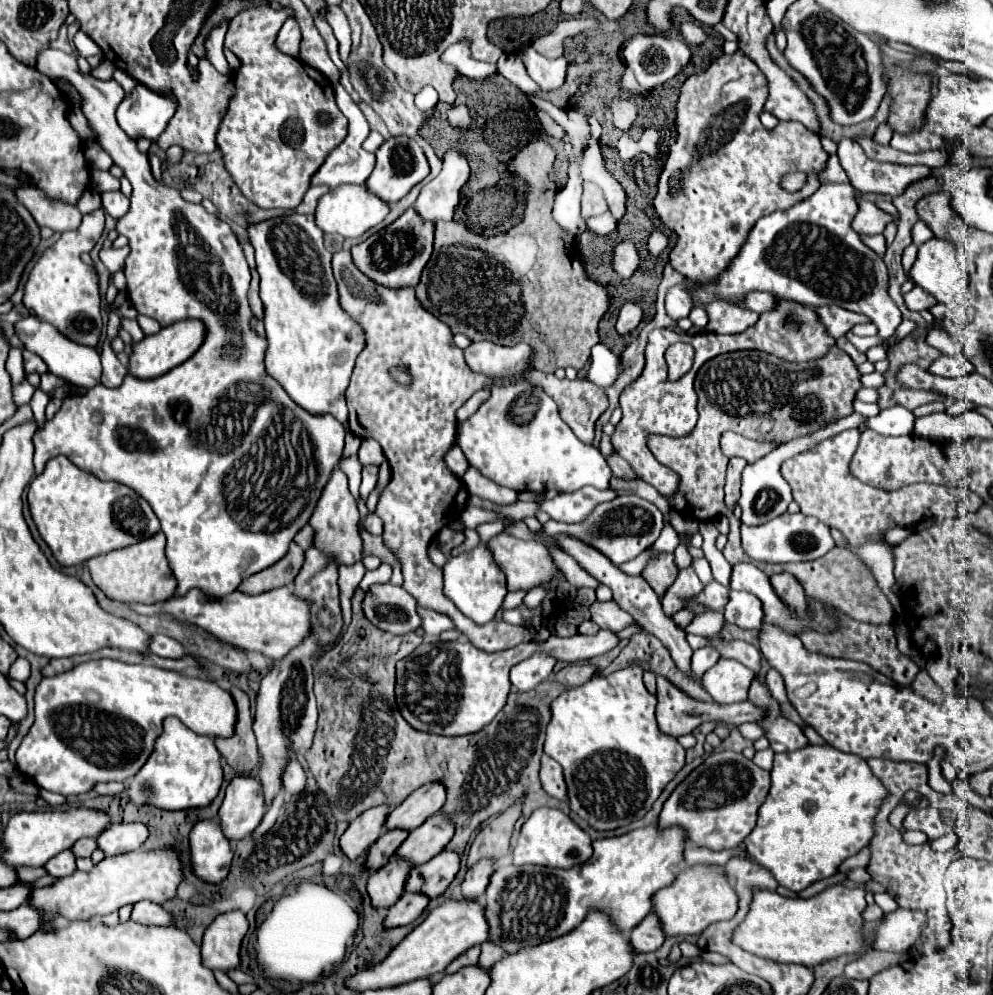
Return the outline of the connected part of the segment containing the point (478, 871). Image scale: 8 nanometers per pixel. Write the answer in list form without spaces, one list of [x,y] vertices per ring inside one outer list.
[[[484,857],[478,863],[474,863],[474,867],[470,867],[470,871],[462,883],[462,895],[466,899],[476,899],[476,901],[482,899],[494,871],[496,871],[496,859]]]

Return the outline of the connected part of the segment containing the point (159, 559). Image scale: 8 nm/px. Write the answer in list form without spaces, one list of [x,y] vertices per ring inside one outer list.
[[[158,531],[156,535],[136,545],[110,551],[100,557],[92,557],[88,561],[88,567],[90,567],[94,583],[110,599],[124,601],[124,603],[134,603],[134,601],[136,603],[158,603],[158,601],[170,599],[176,593],[176,577],[172,575],[172,569],[164,555],[164,545],[166,545],[166,537],[162,531]]]

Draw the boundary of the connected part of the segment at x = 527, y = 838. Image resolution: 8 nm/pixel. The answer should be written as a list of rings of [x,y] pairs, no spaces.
[[[536,809],[524,823],[514,847],[514,865],[542,865],[556,869],[572,869],[576,863],[586,863],[592,857],[592,839],[568,815],[558,809]]]

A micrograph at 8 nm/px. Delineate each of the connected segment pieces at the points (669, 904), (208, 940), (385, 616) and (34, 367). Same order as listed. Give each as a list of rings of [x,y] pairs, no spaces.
[[[692,865],[682,869],[672,885],[654,895],[654,913],[660,915],[662,927],[668,937],[672,935],[700,935],[716,921],[728,921],[738,911],[738,895],[730,883],[724,867],[718,865]]]
[[[242,911],[218,915],[204,933],[202,961],[208,969],[232,971],[240,967],[240,945],[248,931],[248,919]]]
[[[372,585],[362,601],[364,617],[390,633],[408,633],[420,627],[420,615],[416,613],[416,599],[396,585]]]
[[[22,349],[22,357],[24,357],[24,369],[26,373],[46,373],[48,369],[44,367],[44,361],[38,355],[32,355],[28,349]]]

